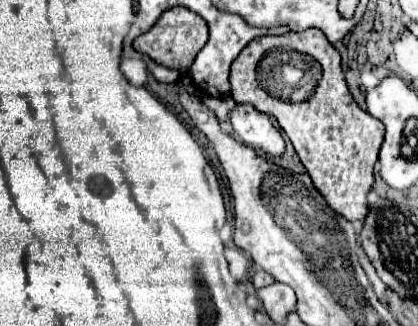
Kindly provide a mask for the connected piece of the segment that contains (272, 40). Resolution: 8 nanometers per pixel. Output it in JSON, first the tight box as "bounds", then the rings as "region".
{"bounds":[229,28,385,220],"region":[[[309,28],[305,32],[255,38],[235,58],[229,74],[229,84],[231,98],[235,102],[253,104],[253,108],[273,116],[279,122],[279,126],[293,142],[295,152],[307,168],[313,184],[325,196],[327,204],[347,220],[363,220],[367,214],[367,192],[373,186],[373,166],[385,136],[385,126],[369,112],[361,110],[353,100],[341,70],[341,56],[329,44],[325,34],[317,28]]]}

